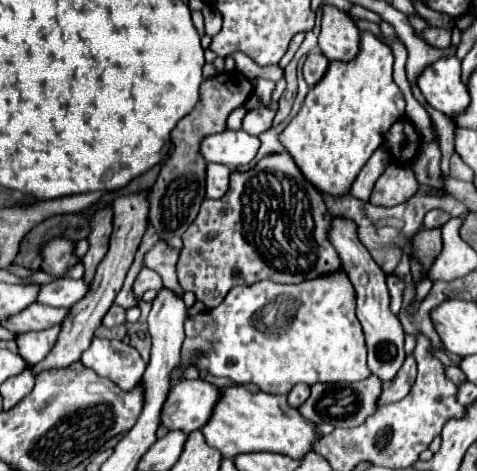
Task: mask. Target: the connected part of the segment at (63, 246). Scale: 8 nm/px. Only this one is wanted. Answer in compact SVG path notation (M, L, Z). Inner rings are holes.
M54 239L50 241L44 249L42 249L42 257L44 257L44 263L42 263L42 269L60 277L66 273L68 267L72 267L74 263L78 263L78 259L72 255L72 249L74 245L66 239Z

